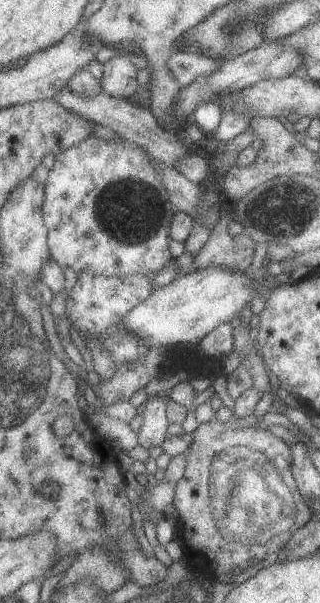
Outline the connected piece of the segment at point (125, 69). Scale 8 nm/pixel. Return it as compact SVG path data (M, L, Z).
M127 53L116 54L104 65L104 75L101 84L105 93L115 97L127 97L133 99L139 92L139 82L137 82L137 66L131 61L131 56Z

